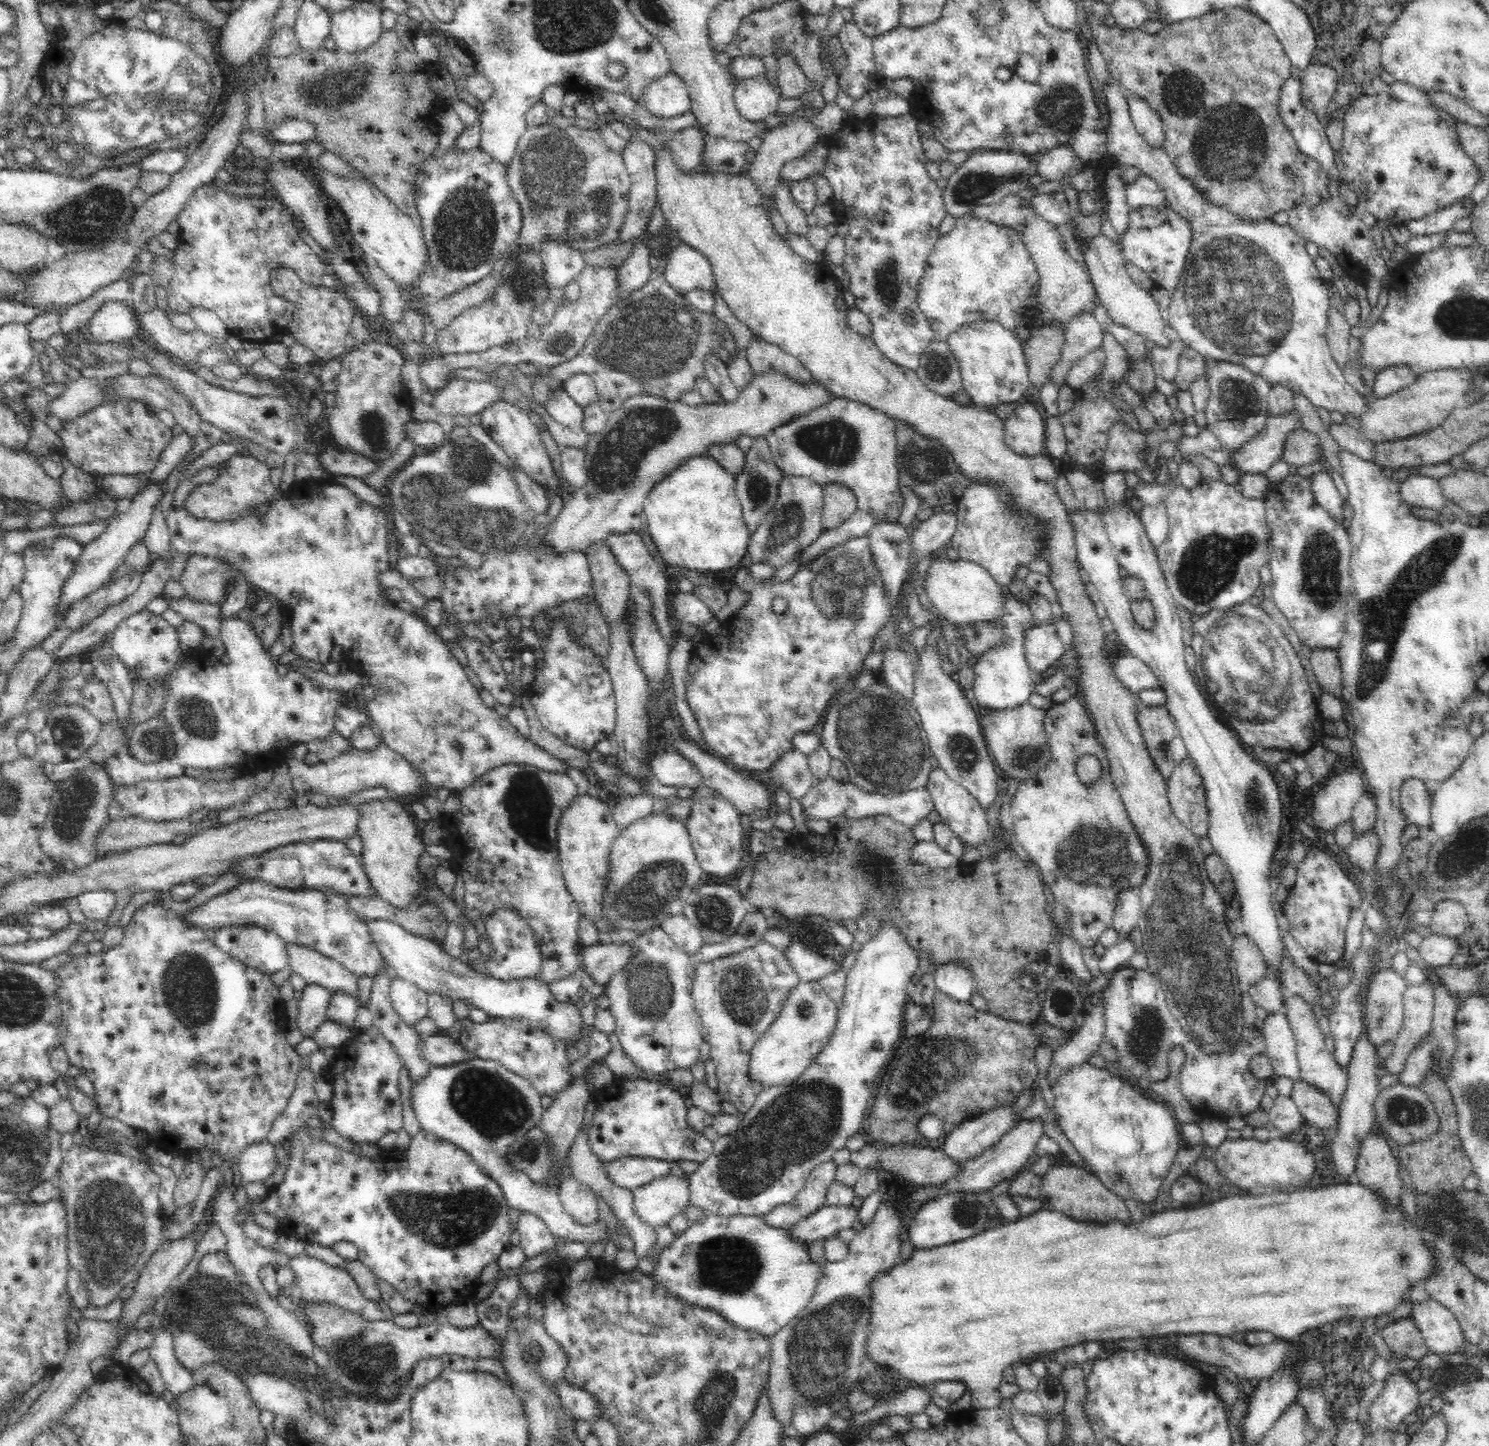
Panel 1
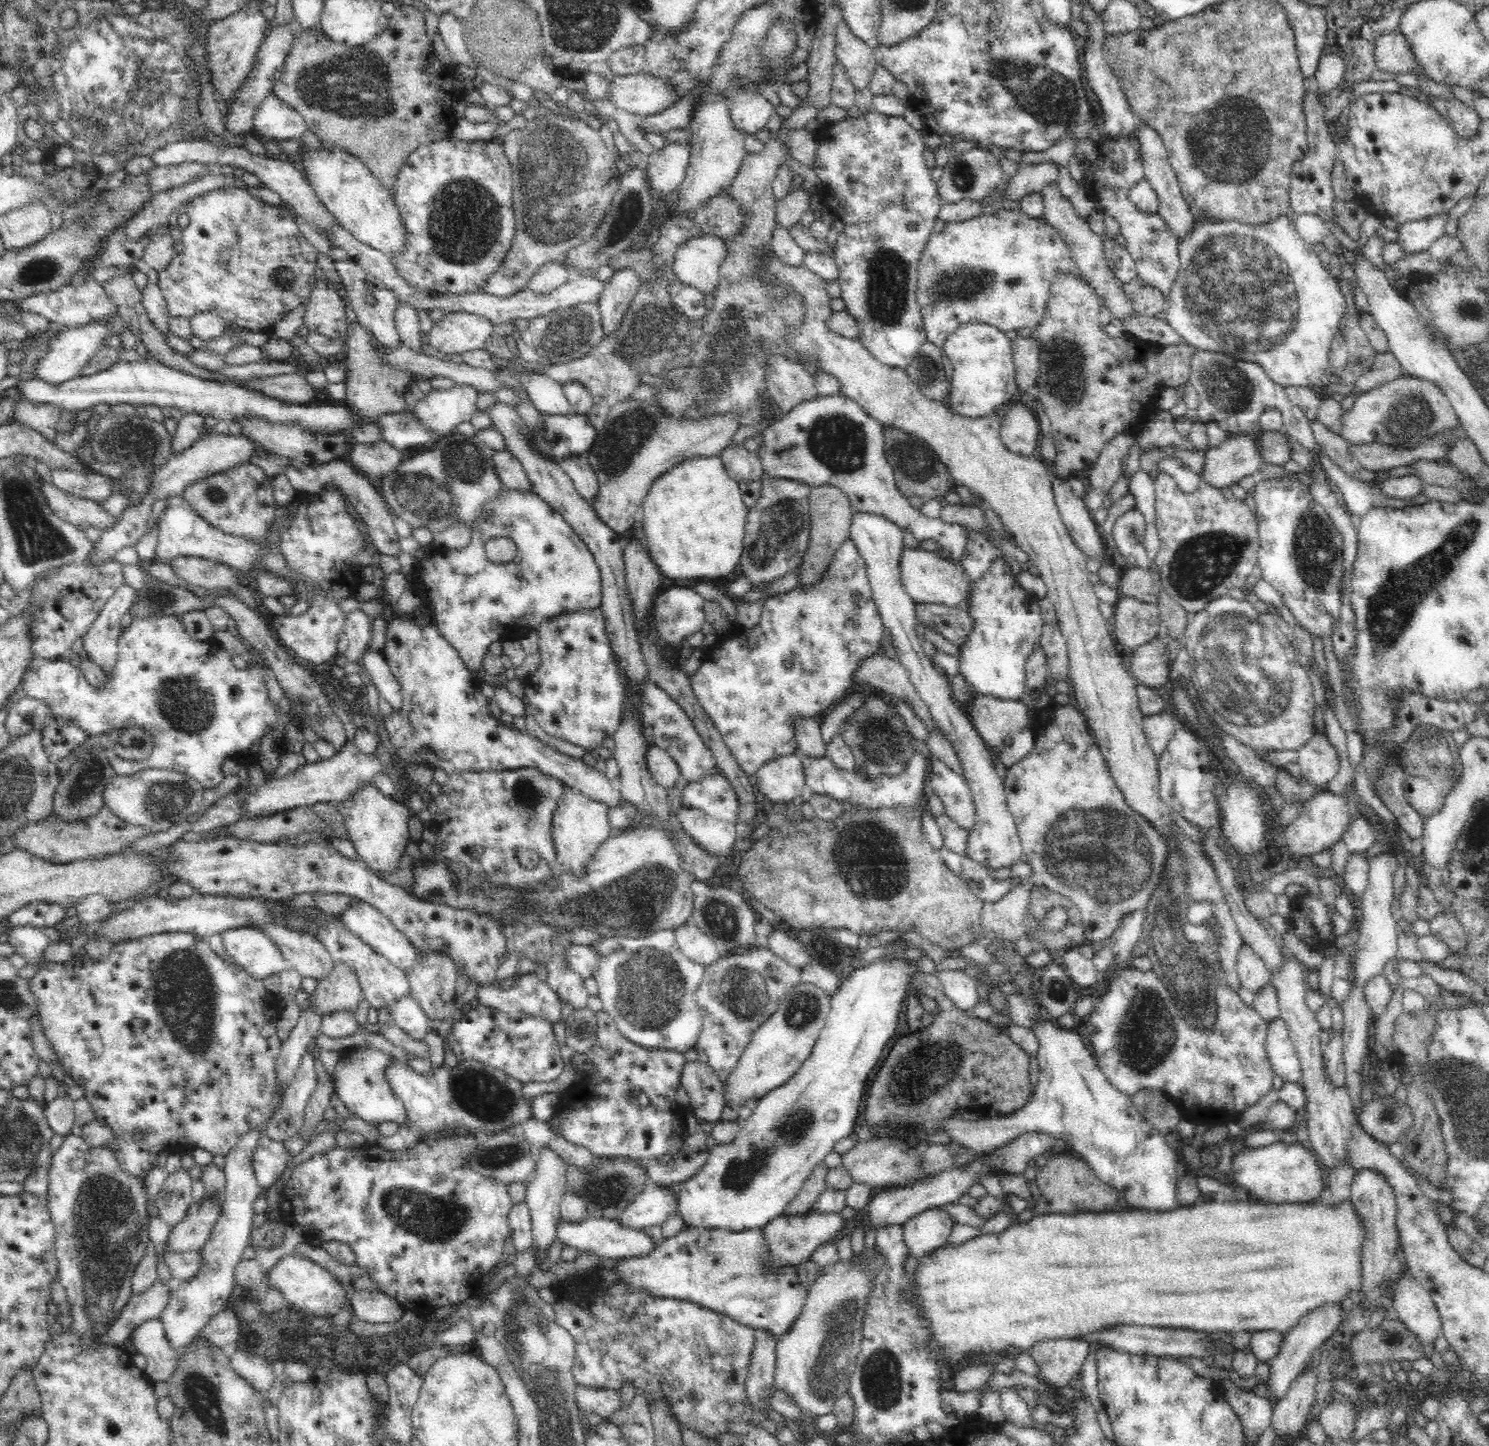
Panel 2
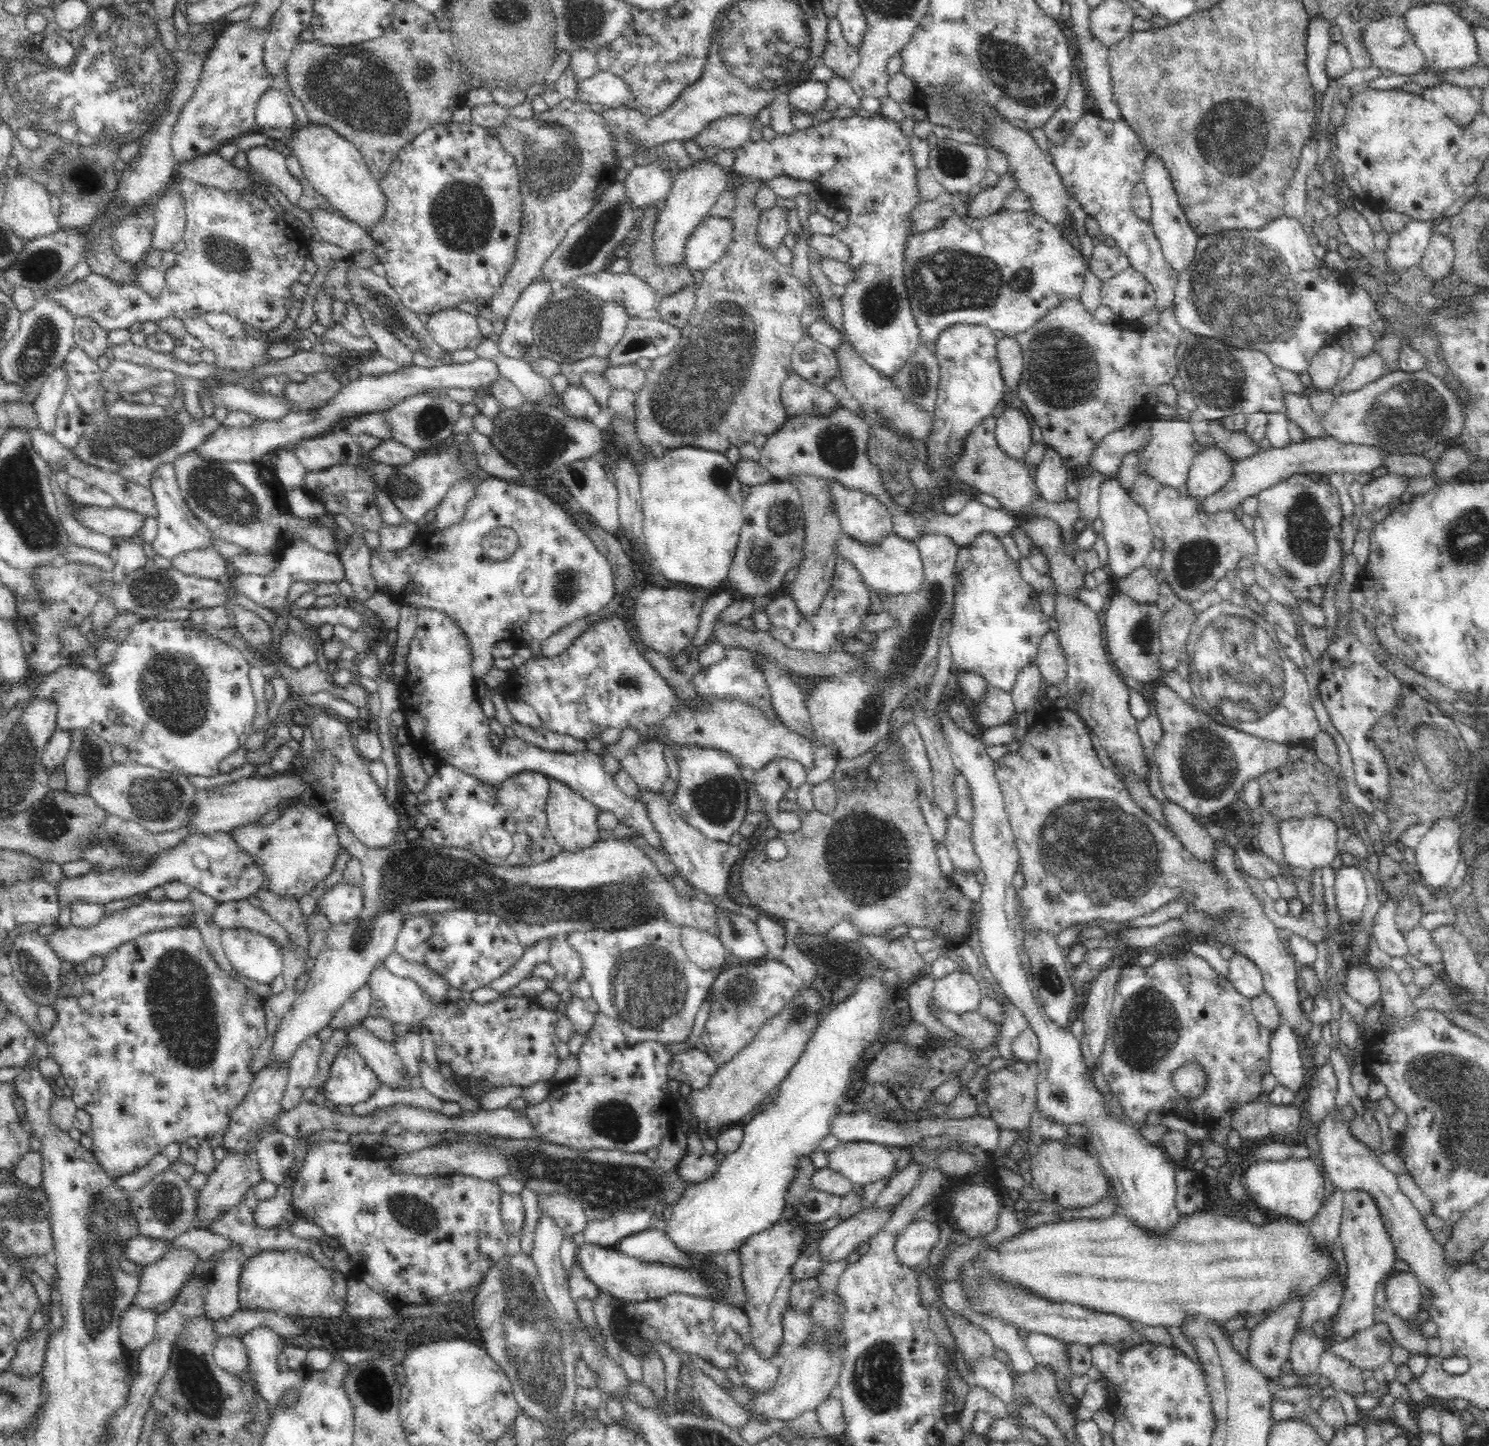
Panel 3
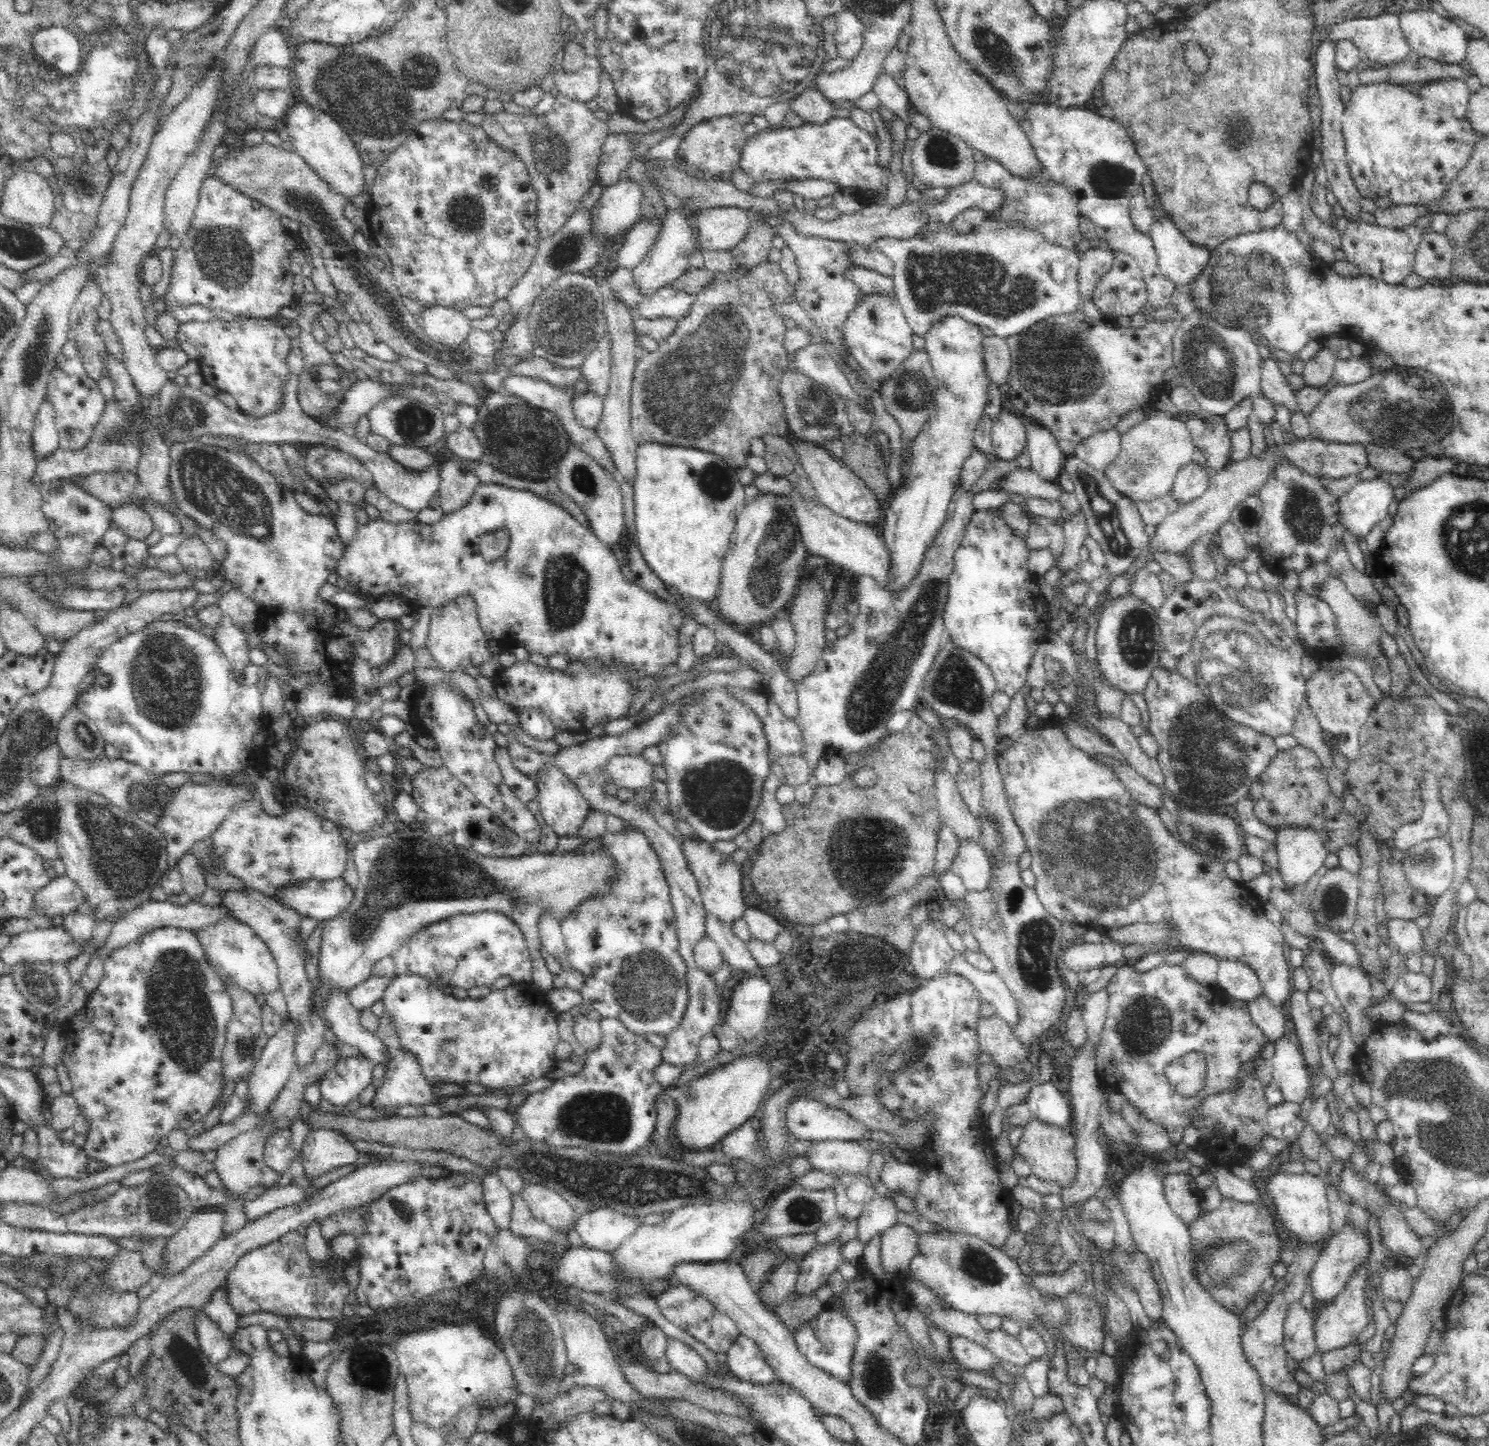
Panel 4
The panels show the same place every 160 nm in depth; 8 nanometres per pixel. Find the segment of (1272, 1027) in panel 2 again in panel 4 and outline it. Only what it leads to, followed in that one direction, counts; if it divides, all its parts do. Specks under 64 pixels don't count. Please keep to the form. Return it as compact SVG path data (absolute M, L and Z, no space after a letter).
M1288 1032L1274 1046L1272 1081L1280 1088L1284 1101L1304 1103L1310 1096L1311 1079L1297 1041Z

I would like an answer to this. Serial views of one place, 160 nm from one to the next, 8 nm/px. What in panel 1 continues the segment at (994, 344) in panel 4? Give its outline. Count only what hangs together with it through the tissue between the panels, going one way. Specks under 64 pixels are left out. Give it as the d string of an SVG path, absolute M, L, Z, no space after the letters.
M1049 325L1031 330L1030 338L1022 342L1030 387L1040 390L1048 385L1053 367L1060 361L1064 344L1064 329Z

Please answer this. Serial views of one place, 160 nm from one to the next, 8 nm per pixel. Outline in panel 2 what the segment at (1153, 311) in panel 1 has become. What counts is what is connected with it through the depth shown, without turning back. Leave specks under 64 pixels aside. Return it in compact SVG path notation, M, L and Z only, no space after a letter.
M1048 181L1045 185L1042 185L1042 188L1038 190L1038 193L1039 196L1041 196L1043 212L1041 217L1060 234L1062 240L1066 243L1066 246L1070 248L1074 261L1078 263L1080 272L1084 275L1085 280L1090 284L1099 300L1104 302L1103 306L1110 310L1112 316L1118 320L1129 319L1136 316L1136 313L1134 313L1134 310L1130 309L1130 305L1128 305L1125 296L1123 296L1119 289L1121 287L1119 286L1119 280L1110 274L1110 271L1105 265L1105 260L1102 256L1103 252L1101 252L1101 237L1089 227L1087 219L1080 216L1075 211L1070 199L1060 191L1058 181Z

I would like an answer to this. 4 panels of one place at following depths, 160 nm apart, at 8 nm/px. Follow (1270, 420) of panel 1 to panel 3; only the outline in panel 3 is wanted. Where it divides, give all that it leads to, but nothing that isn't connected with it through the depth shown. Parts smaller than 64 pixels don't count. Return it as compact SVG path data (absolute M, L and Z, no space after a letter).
M1216 447L1199 448L1185 478L1188 495L1199 500L1220 490L1229 479L1234 463Z

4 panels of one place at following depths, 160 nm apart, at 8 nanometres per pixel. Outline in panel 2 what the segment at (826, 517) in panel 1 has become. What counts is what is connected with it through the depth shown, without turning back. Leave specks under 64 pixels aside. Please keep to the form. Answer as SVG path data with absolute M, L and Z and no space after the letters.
M828 483L818 486L809 486L809 541L802 560L797 567L797 583L802 591L811 590L824 578L830 562L842 543L848 539L849 524L851 521L851 504L849 498L835 486Z

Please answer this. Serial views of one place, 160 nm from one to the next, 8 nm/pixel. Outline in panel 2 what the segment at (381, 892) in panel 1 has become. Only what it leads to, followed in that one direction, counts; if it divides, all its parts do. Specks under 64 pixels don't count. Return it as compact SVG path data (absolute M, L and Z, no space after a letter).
M373 783L360 784L343 803L336 808L344 817L350 841L356 852L365 861L372 873L396 871L405 855L405 848L410 840L409 828L412 811L406 802L399 802L394 797L388 797L380 792Z

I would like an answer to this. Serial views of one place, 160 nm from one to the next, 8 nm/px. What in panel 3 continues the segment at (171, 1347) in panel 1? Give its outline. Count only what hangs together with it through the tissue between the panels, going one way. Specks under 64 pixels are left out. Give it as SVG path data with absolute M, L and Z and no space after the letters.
M130 1304L118 1320L120 1341L126 1350L141 1351L146 1348L156 1330L158 1314L153 1310L142 1308L138 1304Z

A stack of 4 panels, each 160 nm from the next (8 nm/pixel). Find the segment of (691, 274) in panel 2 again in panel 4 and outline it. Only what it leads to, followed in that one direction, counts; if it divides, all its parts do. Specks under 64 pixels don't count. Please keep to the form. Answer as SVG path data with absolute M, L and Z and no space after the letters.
M717 206L698 209L694 214L697 224L697 244L712 250L731 250L750 228L748 212L737 206Z

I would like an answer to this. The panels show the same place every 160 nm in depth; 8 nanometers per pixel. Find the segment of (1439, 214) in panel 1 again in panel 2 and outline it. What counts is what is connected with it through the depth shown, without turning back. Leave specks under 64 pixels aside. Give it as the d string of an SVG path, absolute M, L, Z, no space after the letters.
M1447 214L1426 217L1422 220L1405 222L1397 228L1397 243L1402 252L1418 254L1424 252L1438 237L1444 235Z

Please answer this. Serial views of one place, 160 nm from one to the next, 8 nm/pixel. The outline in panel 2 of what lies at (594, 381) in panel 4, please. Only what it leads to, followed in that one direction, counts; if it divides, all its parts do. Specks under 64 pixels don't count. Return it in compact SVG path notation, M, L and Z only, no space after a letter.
M631 270L615 271L599 298L599 310L603 338L608 339L619 332L631 300L636 296L640 279Z

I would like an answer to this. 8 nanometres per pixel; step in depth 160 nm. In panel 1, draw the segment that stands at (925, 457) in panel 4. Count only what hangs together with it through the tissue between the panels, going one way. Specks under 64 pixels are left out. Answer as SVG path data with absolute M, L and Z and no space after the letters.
M976 321L950 334L946 341L958 363L962 390L970 406L988 410L996 404L1016 402L1030 388L1022 344L1015 332L995 321Z

